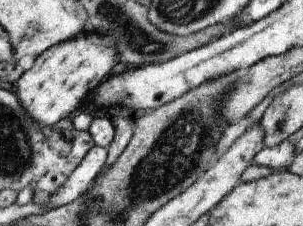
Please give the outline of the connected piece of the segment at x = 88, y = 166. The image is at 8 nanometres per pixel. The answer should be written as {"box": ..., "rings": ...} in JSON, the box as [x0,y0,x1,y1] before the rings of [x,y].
{"box":[46,146,108,209],"rings":[[[93,146],[79,167],[69,176],[69,179],[50,197],[46,209],[56,208],[71,203],[77,196],[85,194],[101,172],[106,162],[108,149],[103,146]]]}

